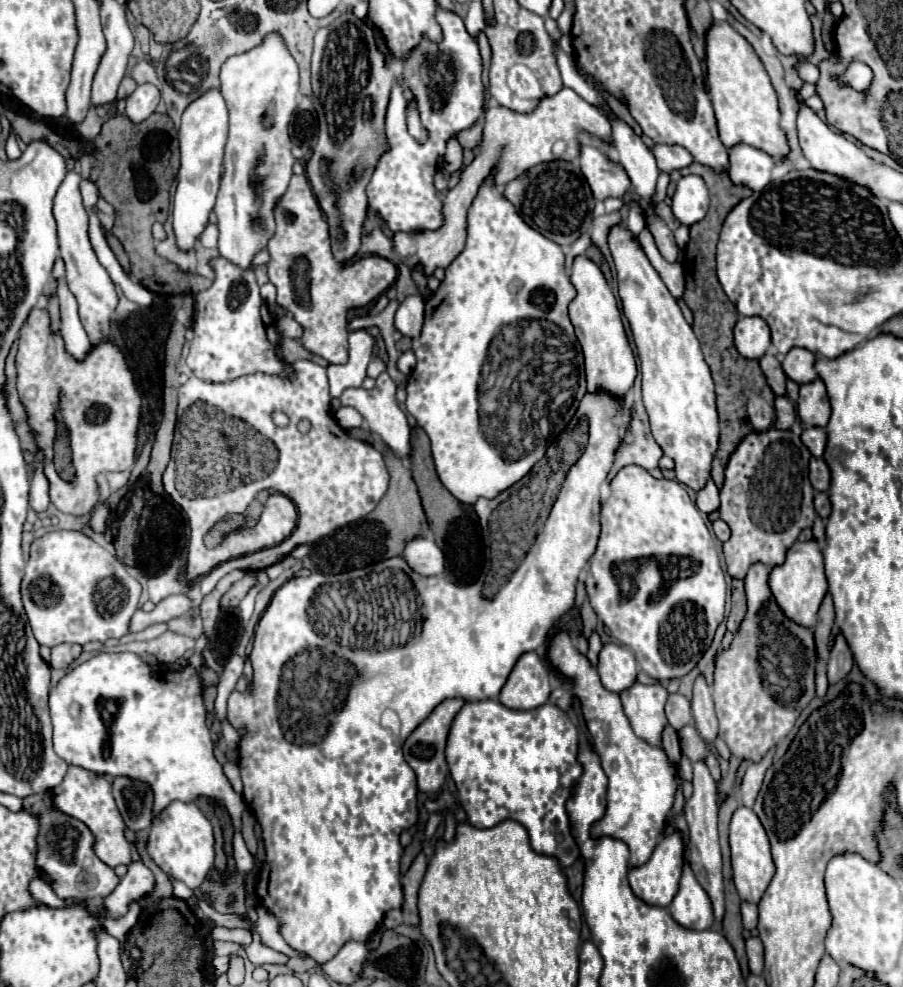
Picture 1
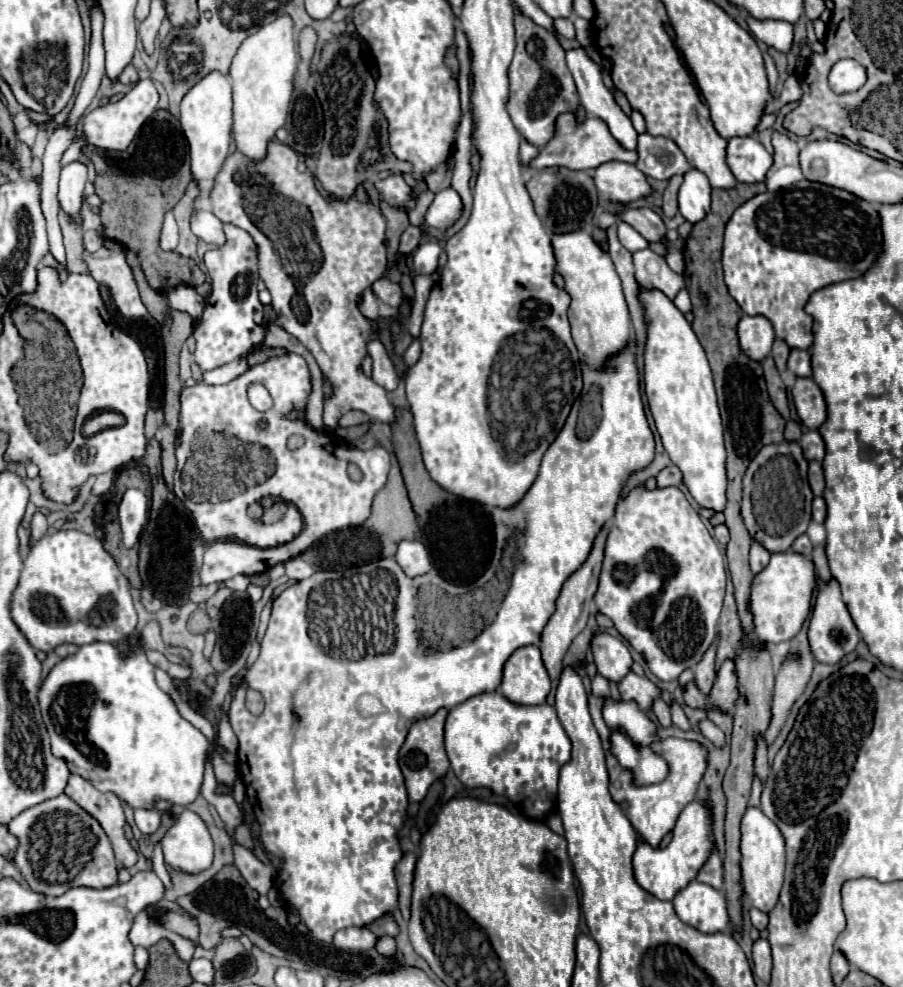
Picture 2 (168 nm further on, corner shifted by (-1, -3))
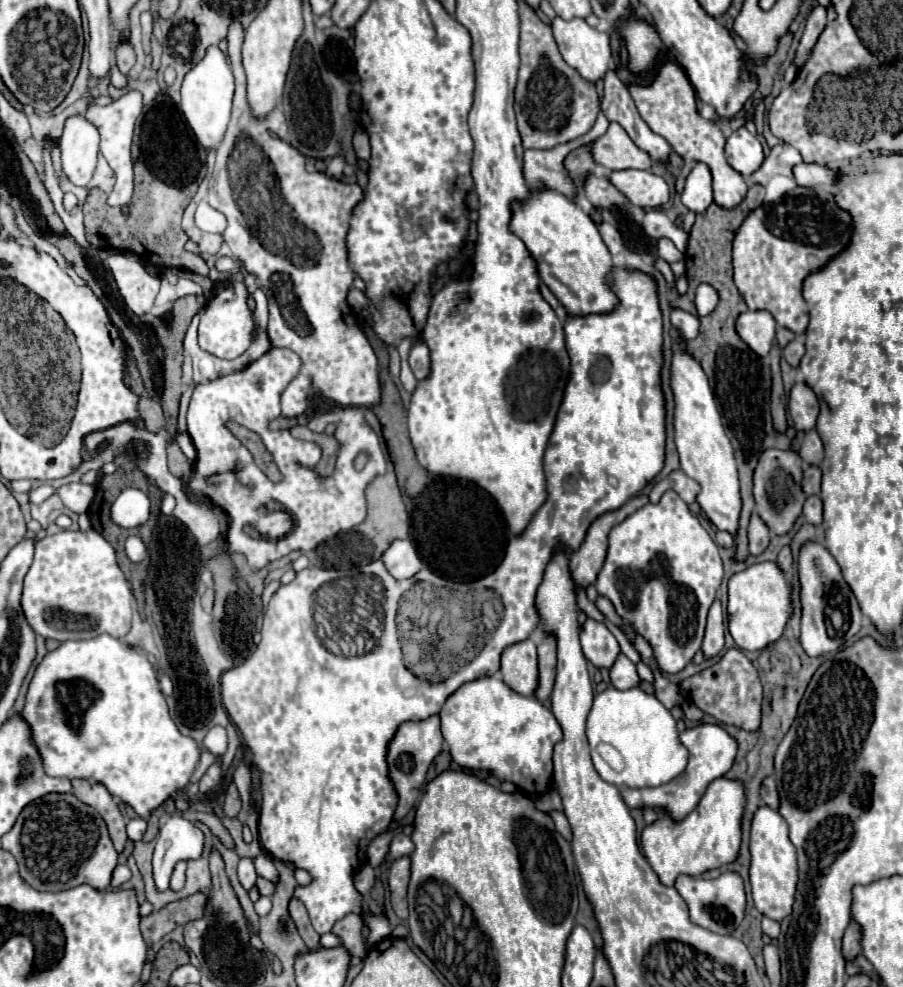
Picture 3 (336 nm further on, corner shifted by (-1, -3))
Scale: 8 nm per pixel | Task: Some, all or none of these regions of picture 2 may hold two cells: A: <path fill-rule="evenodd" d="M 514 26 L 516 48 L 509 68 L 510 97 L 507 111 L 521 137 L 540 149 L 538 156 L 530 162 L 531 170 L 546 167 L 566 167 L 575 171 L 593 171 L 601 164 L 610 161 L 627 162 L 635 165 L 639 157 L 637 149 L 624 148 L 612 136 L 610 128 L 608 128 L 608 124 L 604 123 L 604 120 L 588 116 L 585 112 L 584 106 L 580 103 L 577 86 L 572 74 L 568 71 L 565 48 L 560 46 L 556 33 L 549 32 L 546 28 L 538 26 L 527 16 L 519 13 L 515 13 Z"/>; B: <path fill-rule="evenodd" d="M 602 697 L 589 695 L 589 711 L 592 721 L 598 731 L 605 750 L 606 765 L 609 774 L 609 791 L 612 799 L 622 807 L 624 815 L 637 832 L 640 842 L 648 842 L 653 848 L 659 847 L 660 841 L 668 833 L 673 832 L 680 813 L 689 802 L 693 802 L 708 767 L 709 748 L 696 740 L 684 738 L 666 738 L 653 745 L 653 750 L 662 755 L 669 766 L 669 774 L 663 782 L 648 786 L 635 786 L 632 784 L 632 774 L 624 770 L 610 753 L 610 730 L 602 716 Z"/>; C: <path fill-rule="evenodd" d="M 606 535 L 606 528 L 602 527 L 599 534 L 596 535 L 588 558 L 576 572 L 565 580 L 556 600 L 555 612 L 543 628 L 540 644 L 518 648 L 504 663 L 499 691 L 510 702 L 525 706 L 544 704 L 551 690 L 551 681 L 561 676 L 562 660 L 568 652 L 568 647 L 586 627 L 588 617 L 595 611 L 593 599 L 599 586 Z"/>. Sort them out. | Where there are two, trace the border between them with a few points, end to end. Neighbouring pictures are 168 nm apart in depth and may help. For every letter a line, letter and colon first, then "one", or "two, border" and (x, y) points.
A: two, border (588, 116), (578, 122), (570, 112), (562, 113), (555, 121), (555, 133), (539, 148)
B: one
C: two, border (538, 645), (543, 666), (551, 680)

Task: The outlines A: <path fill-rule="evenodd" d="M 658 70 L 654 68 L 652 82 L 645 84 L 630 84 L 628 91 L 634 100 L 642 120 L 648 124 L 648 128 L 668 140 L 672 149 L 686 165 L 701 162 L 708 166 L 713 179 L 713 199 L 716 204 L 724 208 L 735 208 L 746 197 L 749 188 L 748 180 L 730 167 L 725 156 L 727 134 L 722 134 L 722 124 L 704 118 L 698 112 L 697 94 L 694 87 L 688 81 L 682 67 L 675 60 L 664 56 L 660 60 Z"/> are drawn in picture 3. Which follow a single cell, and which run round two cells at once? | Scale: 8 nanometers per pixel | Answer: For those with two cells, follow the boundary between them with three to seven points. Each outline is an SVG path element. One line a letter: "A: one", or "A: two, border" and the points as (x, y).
A: one

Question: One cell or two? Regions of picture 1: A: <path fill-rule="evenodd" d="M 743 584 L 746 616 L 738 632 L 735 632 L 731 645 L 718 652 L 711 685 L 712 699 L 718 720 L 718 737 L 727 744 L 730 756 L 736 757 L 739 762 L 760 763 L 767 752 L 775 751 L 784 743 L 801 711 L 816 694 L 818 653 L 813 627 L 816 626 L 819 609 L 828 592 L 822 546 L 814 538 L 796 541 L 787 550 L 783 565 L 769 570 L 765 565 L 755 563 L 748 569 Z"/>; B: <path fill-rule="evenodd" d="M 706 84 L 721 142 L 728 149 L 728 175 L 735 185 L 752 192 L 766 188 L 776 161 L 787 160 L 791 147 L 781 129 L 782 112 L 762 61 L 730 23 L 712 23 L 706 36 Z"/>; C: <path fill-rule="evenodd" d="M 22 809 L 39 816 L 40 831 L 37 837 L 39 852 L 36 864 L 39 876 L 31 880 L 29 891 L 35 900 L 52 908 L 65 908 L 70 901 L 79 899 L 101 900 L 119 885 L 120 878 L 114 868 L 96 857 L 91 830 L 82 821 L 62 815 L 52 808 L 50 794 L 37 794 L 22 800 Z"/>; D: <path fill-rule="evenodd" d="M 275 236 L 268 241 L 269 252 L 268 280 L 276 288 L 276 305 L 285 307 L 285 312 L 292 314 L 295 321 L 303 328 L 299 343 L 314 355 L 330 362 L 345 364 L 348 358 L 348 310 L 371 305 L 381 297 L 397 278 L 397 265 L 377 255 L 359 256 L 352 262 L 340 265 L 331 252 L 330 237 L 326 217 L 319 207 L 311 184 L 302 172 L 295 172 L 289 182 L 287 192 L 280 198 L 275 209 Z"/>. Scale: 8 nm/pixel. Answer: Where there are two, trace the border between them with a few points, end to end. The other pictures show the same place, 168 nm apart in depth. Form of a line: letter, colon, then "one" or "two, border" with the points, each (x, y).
A: two, border (770, 570), (768, 586), (778, 606), (792, 620), (812, 629)
B: two, border (728, 149), (735, 144), (743, 142), (763, 150), (776, 160)
C: two, border (39, 876), (60, 898), (65, 898), (69, 901)
D: one

